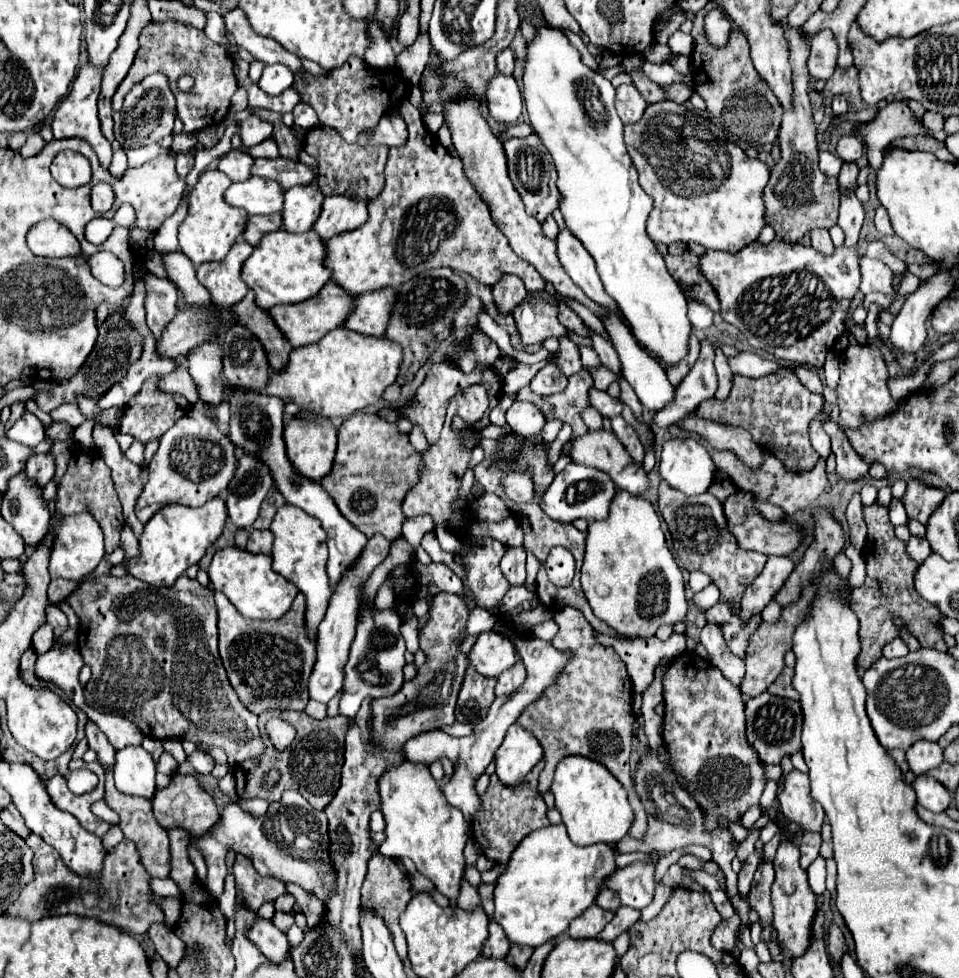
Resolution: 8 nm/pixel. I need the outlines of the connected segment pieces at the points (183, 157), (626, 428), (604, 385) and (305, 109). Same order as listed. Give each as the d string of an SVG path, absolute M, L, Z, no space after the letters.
M189 152L177 154L177 172L179 172L179 176L185 178L191 168L193 168L193 156Z
M621 416L611 418L611 426L613 426L613 432L615 432L615 436L619 438L619 442L625 446L625 450L627 450L629 456L633 458L633 462L635 462L635 464L643 464L645 452L643 452L643 446L641 446L641 442L639 442L635 430L633 430Z
M601 366L601 368L595 370L595 372L591 372L591 376L593 376L593 380L595 380L595 388L597 388L597 390L603 390L603 392L607 392L607 388L609 388L611 382L617 382L617 376L615 376L611 370L607 370L605 366Z
M297 104L295 110L293 110L293 116L295 116L295 124L301 126L303 130L311 130L311 128L315 128L319 124L315 110L311 106L307 106L307 104Z

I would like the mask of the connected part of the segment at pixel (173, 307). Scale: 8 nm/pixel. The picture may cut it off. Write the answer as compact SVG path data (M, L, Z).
M153 274L147 276L145 286L147 286L147 298L145 298L147 326L155 334L155 340L161 340L163 332L167 330L167 324L179 312L179 306L177 306L179 294L171 282L161 280Z

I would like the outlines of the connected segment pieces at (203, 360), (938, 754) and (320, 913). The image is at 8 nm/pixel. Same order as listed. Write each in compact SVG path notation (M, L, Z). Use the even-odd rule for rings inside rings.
M211 340L207 344L201 344L199 348L193 348L187 356L189 374L193 376L199 398L203 398L207 404L219 404L223 398L223 380L221 380L221 348L217 340Z
M919 740L907 750L907 762L909 762L911 772L921 776L921 774L927 774L929 770L937 768L943 762L943 750L937 742Z
M287 884L287 890L289 890L289 894L295 896L297 906L303 910L303 914L305 914L305 918L307 918L307 928L315 928L319 922L323 922L323 918L327 918L323 904L319 904L311 894L303 892L303 890L301 890L299 886L295 886L295 884Z

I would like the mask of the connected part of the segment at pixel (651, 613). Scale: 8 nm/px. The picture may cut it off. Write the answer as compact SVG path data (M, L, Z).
M627 492L615 496L607 520L589 522L581 584L595 616L625 640L651 638L659 626L677 624L687 612L683 574L667 548L659 516L647 500Z

